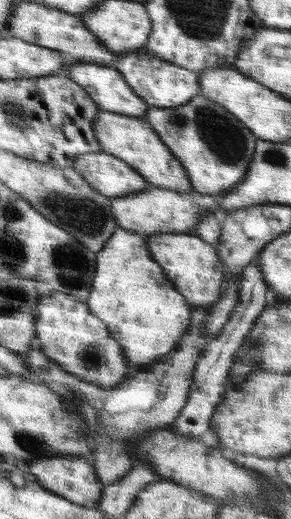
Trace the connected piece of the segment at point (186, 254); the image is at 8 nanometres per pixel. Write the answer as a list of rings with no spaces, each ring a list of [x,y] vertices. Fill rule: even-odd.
[[[157,233],[148,235],[148,248],[153,261],[164,269],[168,279],[189,304],[195,307],[211,306],[221,298],[224,291],[224,268],[214,245],[199,240],[195,234]]]

